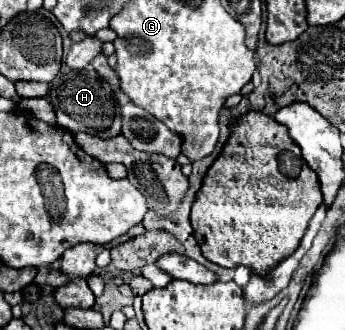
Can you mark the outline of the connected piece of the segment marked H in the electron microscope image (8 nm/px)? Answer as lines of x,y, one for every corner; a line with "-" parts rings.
86,66
84,70
68,72
62,76
62,84
54,86
50,92
50,104
56,108
58,126
64,130
76,130
76,132
88,132
98,138
114,138
122,132
122,112
118,106
118,100
114,96
114,90
106,80
102,80
92,66

